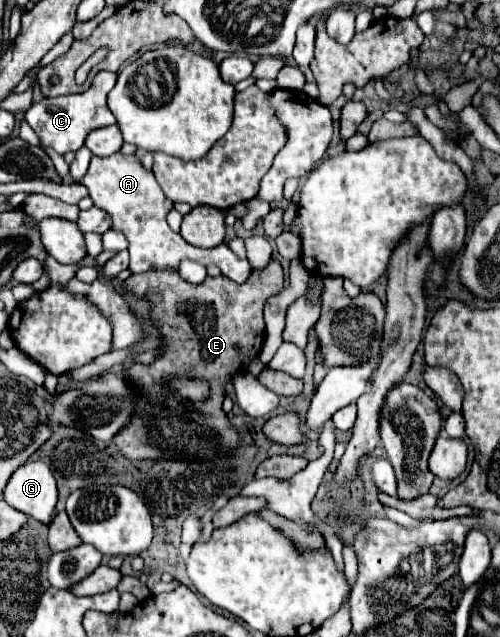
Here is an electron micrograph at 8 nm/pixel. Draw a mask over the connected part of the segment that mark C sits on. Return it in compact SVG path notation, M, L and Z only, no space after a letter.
M99 71L91 83L91 87L85 93L79 95L65 95L55 99L41 99L39 103L33 103L25 111L25 121L31 125L31 129L37 133L43 147L57 151L59 155L65 155L69 151L77 151L83 147L83 141L89 131L115 125L115 117L111 115L107 107L107 93L115 87L117 73Z

